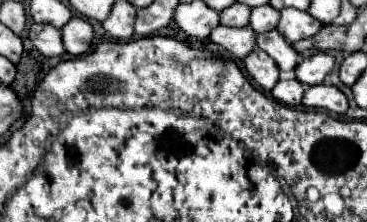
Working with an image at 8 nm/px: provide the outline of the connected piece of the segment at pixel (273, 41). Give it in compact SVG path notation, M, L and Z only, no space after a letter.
M277 28L263 32L263 34L257 34L257 46L263 48L277 62L281 72L295 70L299 52L293 48L291 42L287 42L287 38L283 38L283 34L279 34Z

